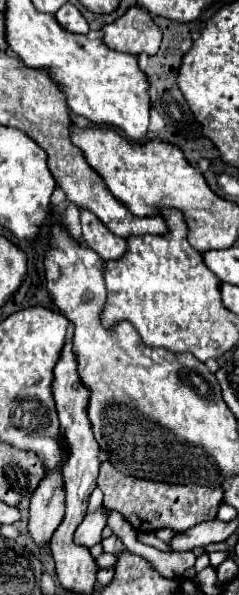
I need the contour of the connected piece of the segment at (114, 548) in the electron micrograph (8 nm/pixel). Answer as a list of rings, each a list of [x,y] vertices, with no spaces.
[[[109,536],[109,538],[103,538],[103,548],[105,548],[105,552],[109,552],[109,554],[115,554],[115,556],[119,556],[119,554],[123,554],[123,552],[127,552],[125,550],[125,546],[121,544],[121,540],[117,538],[117,536]]]

